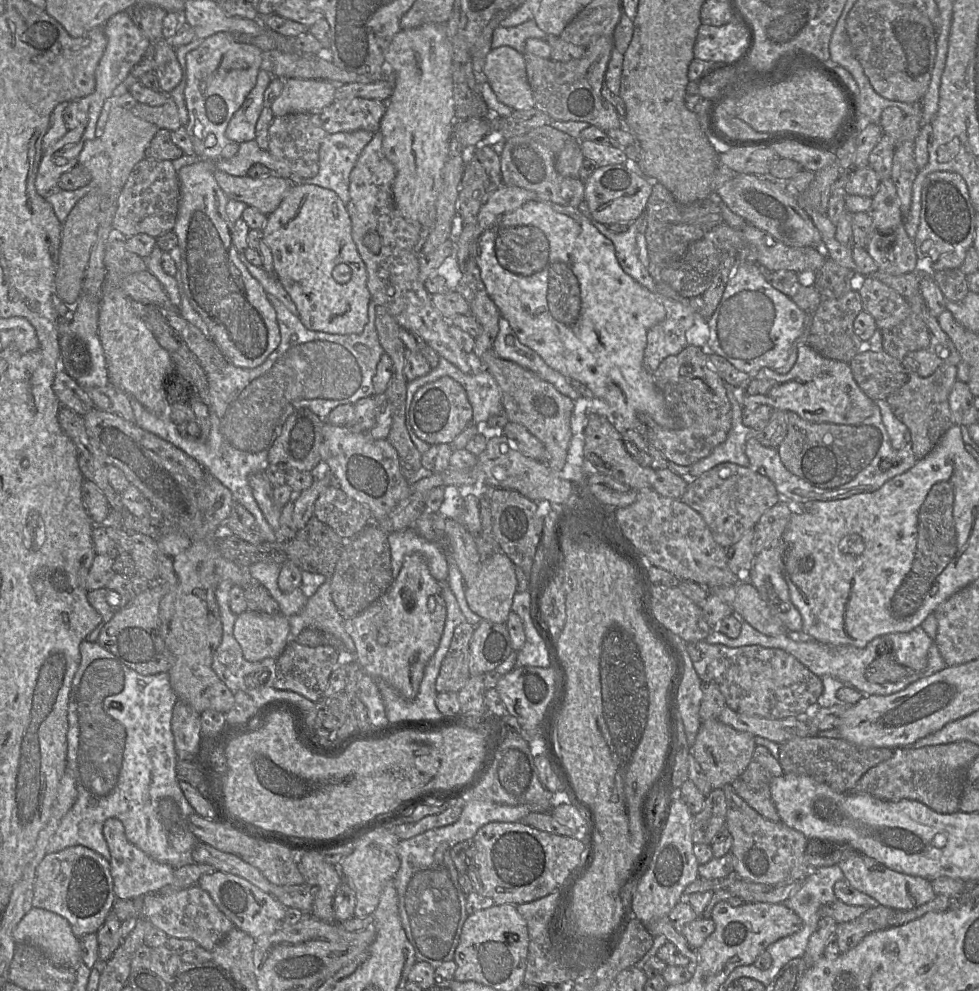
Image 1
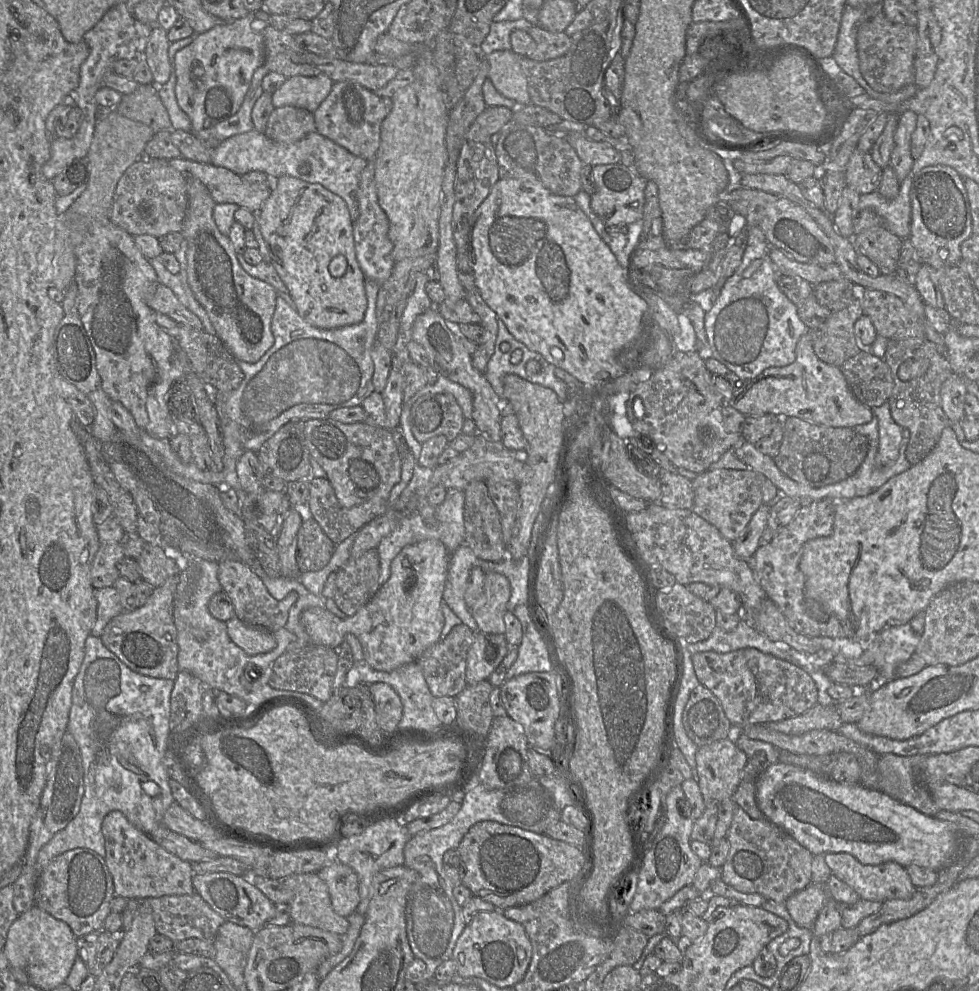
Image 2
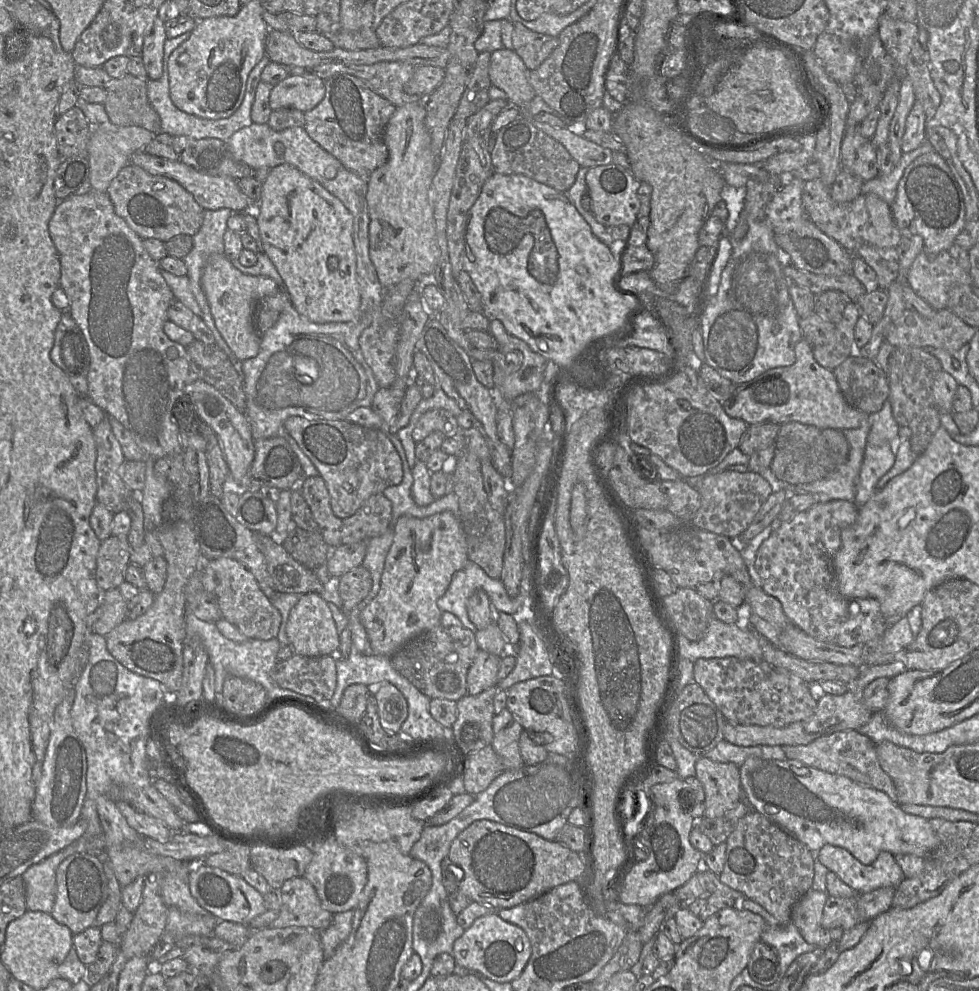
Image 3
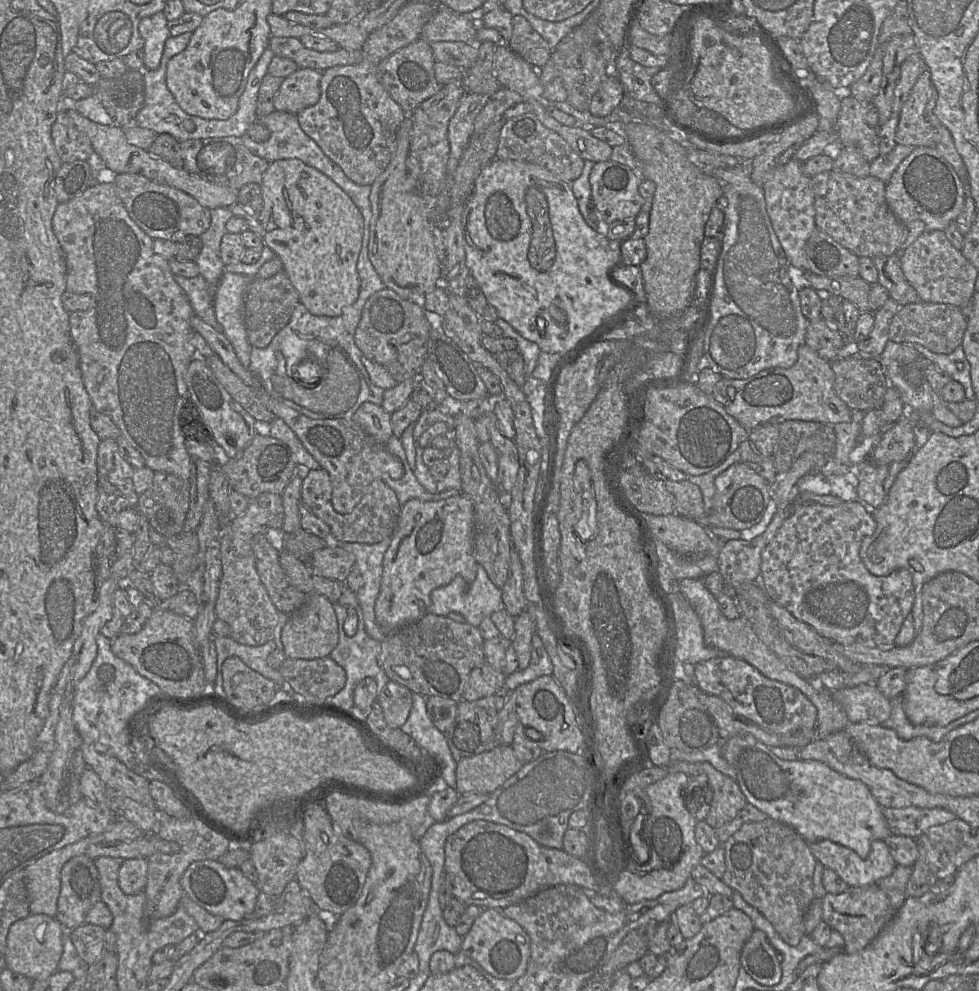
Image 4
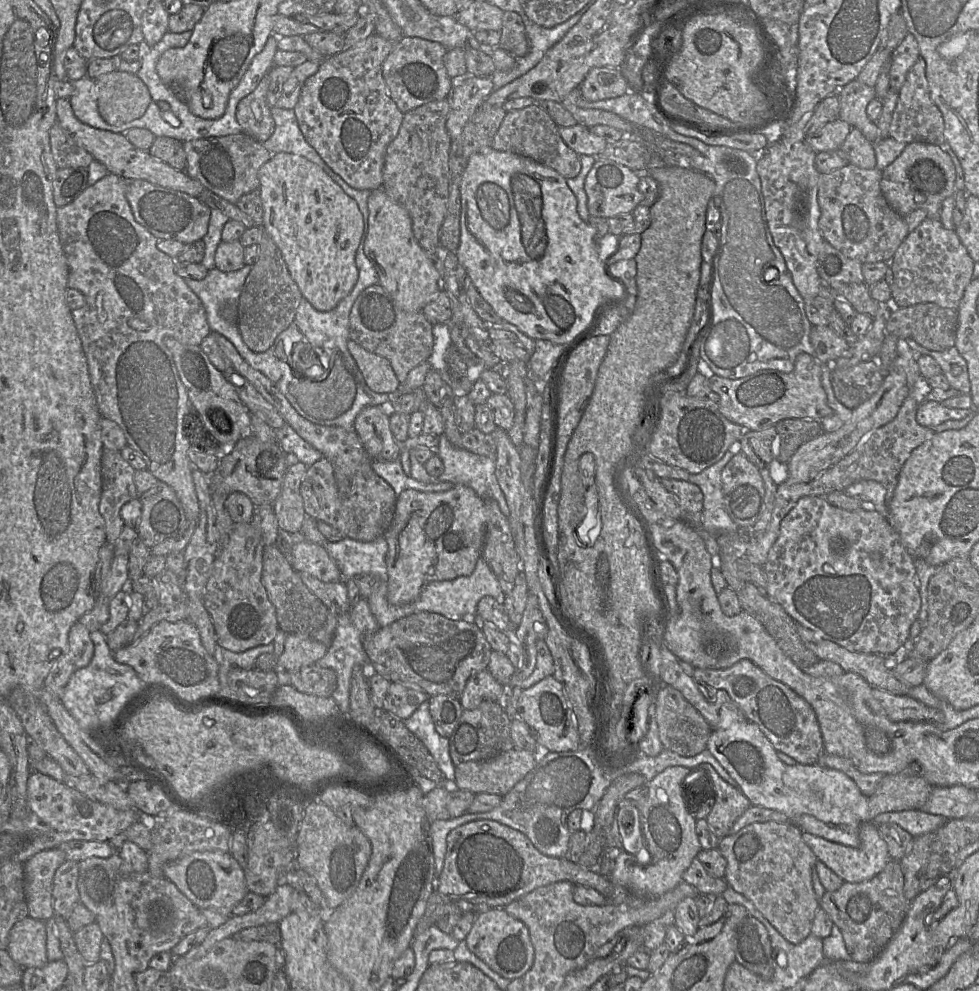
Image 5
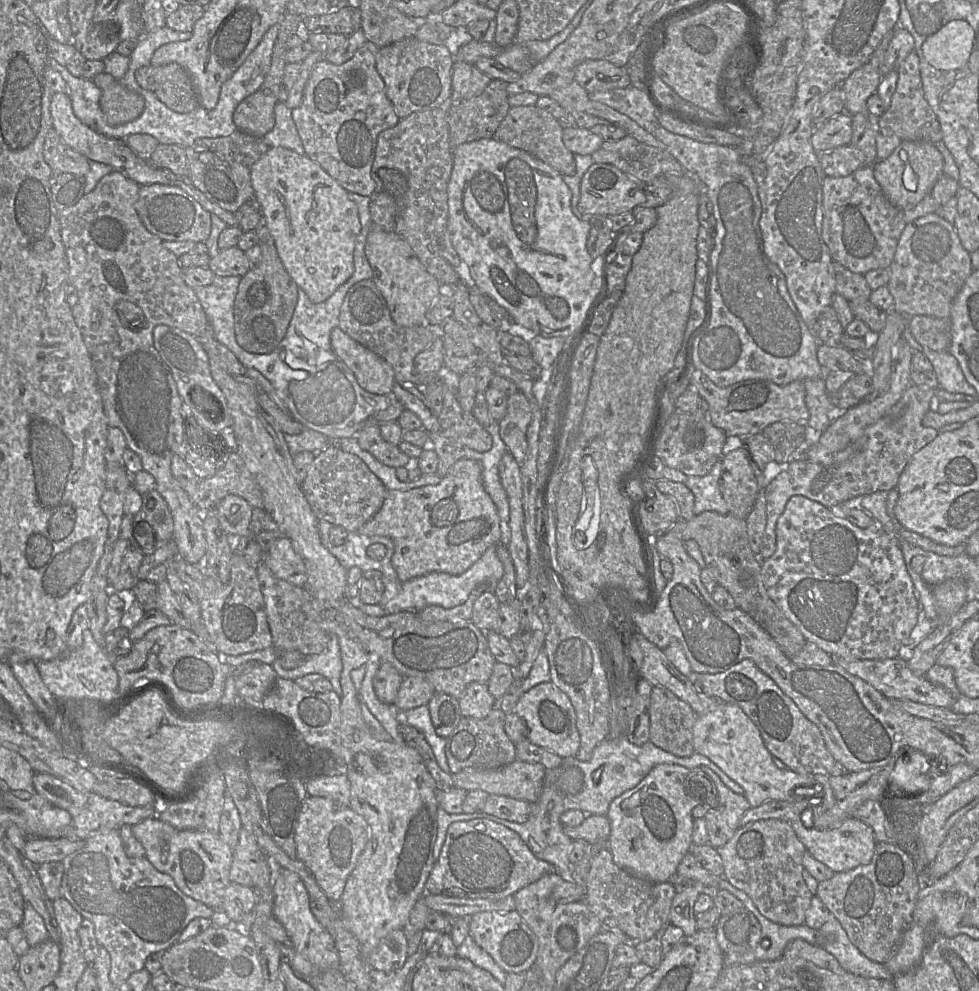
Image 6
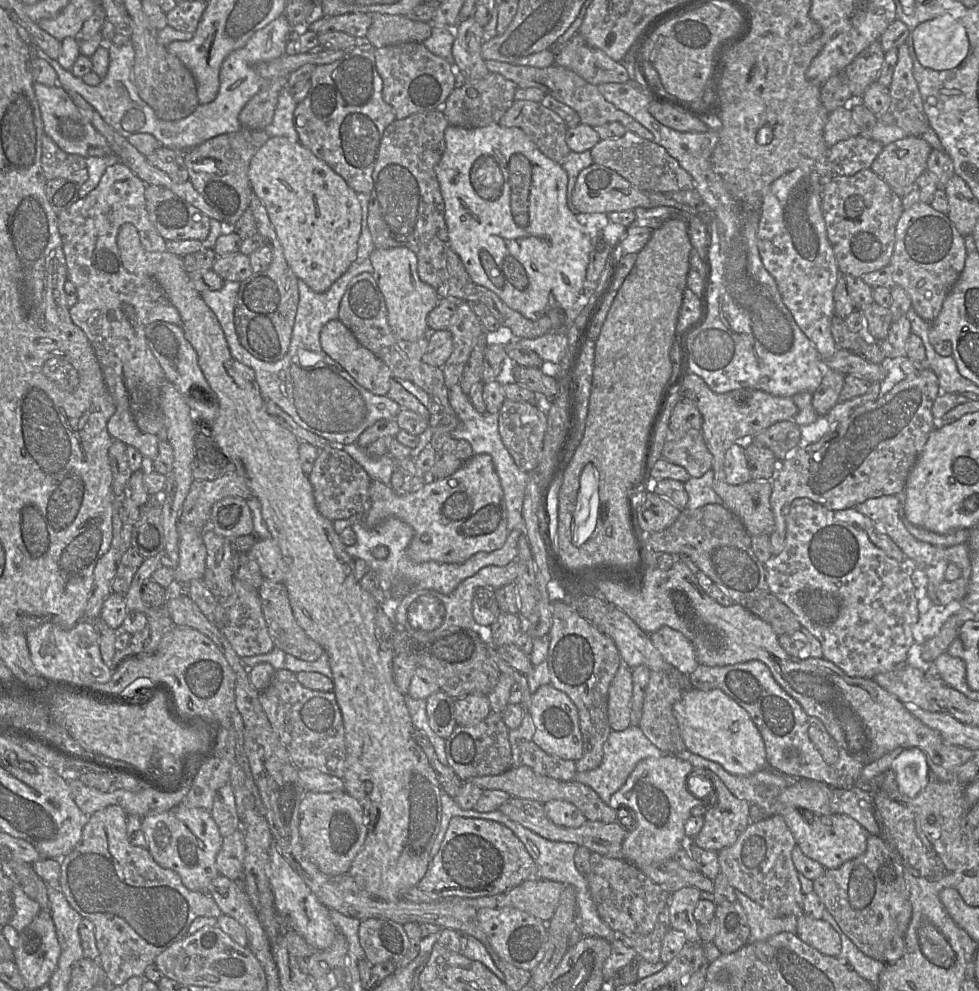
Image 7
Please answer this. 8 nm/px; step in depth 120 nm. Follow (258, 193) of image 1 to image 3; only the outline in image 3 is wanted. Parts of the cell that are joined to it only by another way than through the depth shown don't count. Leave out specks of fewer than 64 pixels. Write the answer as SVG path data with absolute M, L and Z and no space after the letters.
M144 150L135 152L130 159L131 164L141 167L146 172L154 176L164 176L175 180L193 195L194 200L204 210L218 210L229 208L233 212L242 212L253 208L251 200L242 193L237 180L228 176L210 176L198 172L191 166L188 166L178 160L168 160L166 158L153 156Z

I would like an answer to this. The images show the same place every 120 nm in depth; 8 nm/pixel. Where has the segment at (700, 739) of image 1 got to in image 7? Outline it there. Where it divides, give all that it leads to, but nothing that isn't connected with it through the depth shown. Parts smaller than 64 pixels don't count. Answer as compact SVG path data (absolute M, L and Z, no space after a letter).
M703 771L715 789L715 804L704 814L704 825L692 841L705 850L719 852L733 845L750 824L750 803L737 798L712 771Z

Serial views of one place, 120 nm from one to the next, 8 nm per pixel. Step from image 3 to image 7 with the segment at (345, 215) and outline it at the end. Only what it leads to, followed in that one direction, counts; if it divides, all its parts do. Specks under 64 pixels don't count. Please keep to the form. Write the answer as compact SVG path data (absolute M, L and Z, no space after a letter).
M282 136L269 137L256 152L250 161L248 177L253 193L267 211L291 270L314 292L327 291L357 258L362 222L362 207L357 194L308 148Z

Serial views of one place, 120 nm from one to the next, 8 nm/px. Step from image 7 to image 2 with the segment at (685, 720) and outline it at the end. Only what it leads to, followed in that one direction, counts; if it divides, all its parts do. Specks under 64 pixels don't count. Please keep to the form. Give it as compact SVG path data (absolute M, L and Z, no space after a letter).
M780 761L769 764L756 780L756 802L764 818L792 836L813 855L844 852L864 865L893 861L904 868L917 865L936 872L958 857L958 841L962 833L953 823L926 816L878 789L869 789L860 783L835 782L795 765Z

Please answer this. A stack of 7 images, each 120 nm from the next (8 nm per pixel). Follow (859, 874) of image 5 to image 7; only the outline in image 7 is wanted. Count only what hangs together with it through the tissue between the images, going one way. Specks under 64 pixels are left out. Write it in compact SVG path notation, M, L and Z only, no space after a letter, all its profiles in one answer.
M786 808L780 815L783 816L803 854L819 862L825 869L836 869L866 851L869 833L846 814L815 816L810 811Z

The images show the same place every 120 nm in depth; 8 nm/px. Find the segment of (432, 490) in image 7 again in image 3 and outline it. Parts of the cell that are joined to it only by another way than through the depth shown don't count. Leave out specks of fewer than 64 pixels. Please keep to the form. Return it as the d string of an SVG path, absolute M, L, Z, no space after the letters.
M444 511L427 518L401 516L395 523L394 540L386 556L380 590L360 614L373 654L391 657L412 638L441 625L442 612L437 600L446 592L453 574L467 561L466 537L458 515Z

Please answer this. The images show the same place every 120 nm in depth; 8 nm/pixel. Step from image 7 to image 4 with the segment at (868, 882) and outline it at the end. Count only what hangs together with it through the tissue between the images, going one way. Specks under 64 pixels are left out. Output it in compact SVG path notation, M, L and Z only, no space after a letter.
M877 884L849 887L840 894L827 893L822 899L822 910L823 921L827 923L832 930L838 931L843 936L845 941L844 952L848 954L854 954L866 948L880 934L897 911L893 909L888 896Z

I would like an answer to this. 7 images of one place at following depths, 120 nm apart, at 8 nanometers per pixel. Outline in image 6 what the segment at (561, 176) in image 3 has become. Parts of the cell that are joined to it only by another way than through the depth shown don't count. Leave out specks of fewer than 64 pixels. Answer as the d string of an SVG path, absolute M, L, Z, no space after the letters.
M538 105L515 106L510 108L494 138L528 152L558 170L562 175L574 175L575 158L563 142L563 130L564 128L551 113Z

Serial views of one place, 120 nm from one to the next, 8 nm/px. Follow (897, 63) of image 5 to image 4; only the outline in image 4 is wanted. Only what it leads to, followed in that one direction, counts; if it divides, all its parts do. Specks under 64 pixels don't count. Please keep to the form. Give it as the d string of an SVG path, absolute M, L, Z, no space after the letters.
M918 51L912 52L901 65L900 78L894 89L893 112L899 116L917 78L925 70L925 63Z

